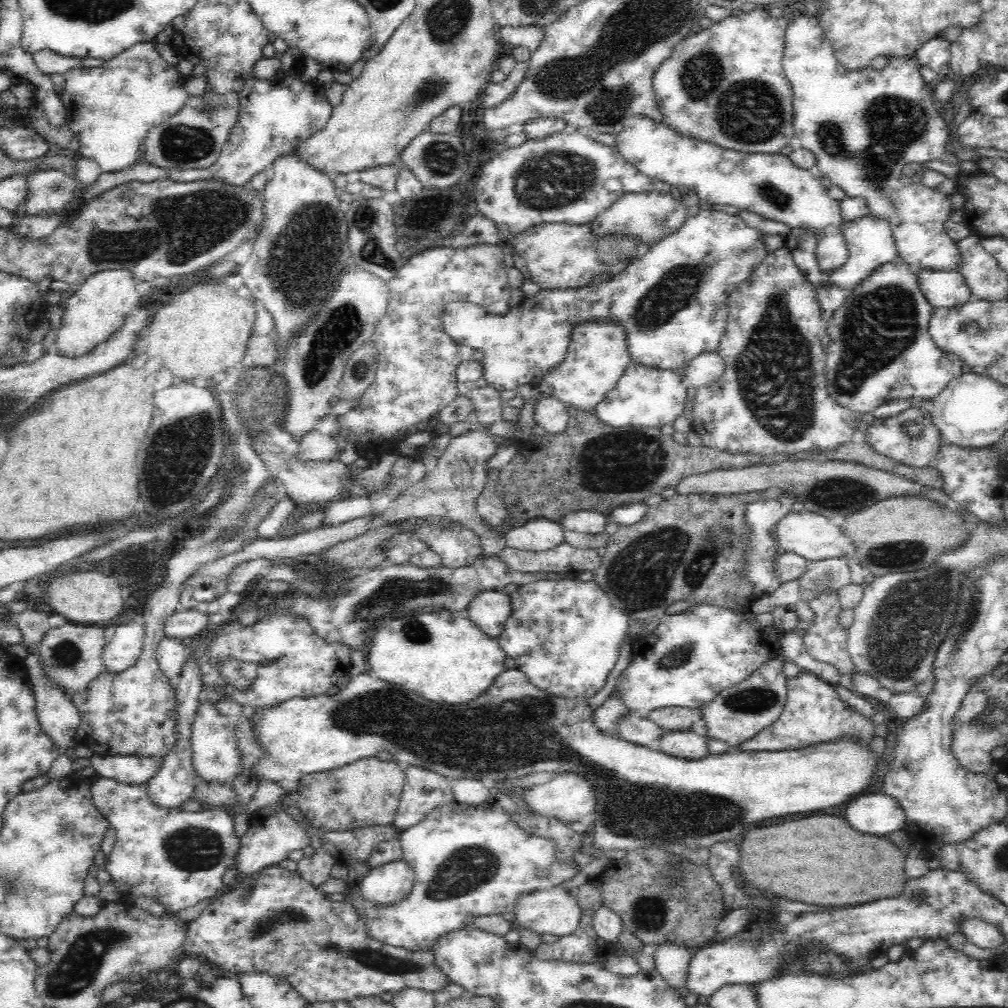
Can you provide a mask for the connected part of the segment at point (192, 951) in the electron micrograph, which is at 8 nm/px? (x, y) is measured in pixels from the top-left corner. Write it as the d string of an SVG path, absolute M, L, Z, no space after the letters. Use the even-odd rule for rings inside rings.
M272 865L258 874L254 885L250 892L239 889L218 896L202 914L191 920L182 942L182 954L199 955L204 961L222 966L222 970L230 974L269 974L272 978L283 978L309 1003L380 997L383 992L394 994L403 988L419 988L428 994L438 994L451 983L450 977L436 965L430 949L423 952L379 942L368 933L366 921L352 902L334 901L326 892L301 880L296 871Z

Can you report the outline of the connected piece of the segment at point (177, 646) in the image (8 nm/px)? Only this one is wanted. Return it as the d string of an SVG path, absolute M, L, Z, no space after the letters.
M164 638L159 642L155 657L161 675L170 687L175 687L180 682L187 654L186 642L172 638Z

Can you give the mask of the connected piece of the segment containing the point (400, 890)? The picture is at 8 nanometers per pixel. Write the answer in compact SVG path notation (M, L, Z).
M403 860L373 868L359 885L361 897L375 908L388 908L406 900L415 886L415 875Z

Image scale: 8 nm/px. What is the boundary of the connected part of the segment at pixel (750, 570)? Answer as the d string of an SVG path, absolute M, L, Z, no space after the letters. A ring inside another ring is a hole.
M782 494L774 498L767 498L757 500L752 504L748 504L746 508L746 523L750 525L748 530L748 568L746 568L746 575L748 579L754 583L754 595L756 597L769 595L778 588L779 580L775 573L774 560L777 558L776 543L771 535L772 527L789 512L792 512L796 504L796 497L788 494Z

